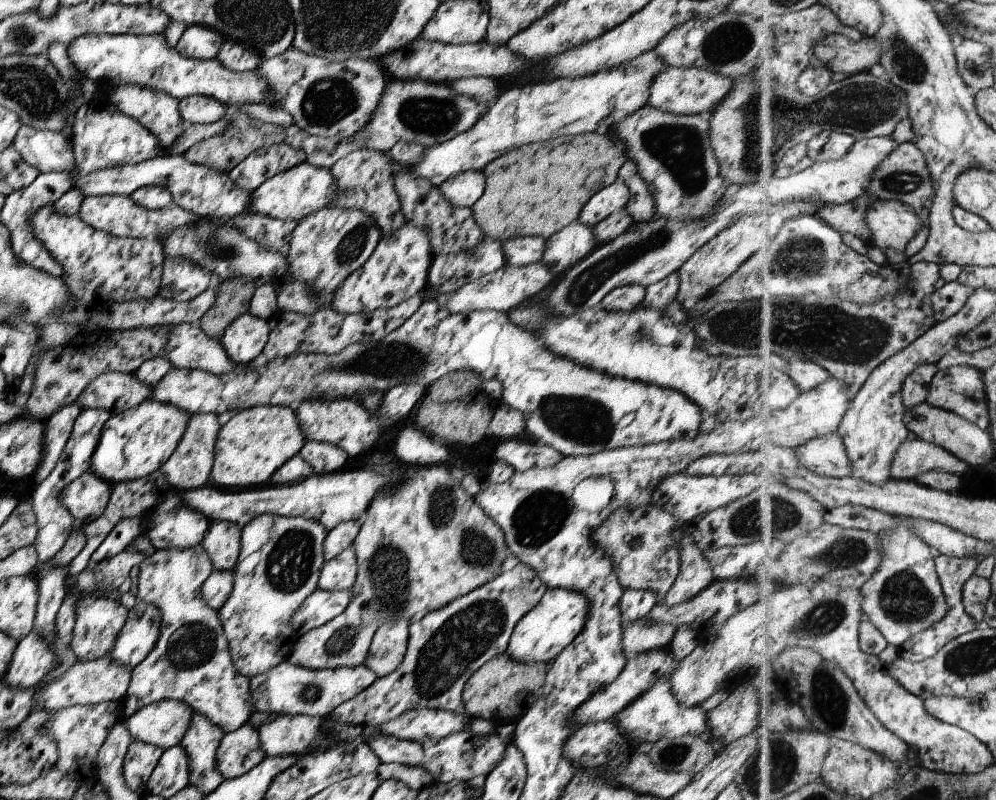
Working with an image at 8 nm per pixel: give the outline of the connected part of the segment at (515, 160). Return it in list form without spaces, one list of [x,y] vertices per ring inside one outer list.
[[[596,131],[573,136],[561,135],[514,148],[494,158],[481,169],[484,191],[470,206],[472,217],[488,240],[501,242],[525,235],[546,239],[575,221],[581,207],[593,194],[617,180],[617,171],[625,161],[622,148],[611,142],[607,134],[600,135]]]

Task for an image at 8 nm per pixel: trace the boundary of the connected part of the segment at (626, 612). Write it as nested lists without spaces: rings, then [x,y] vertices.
[[[624,589],[618,600],[622,628],[628,627],[636,620],[643,619],[656,603],[656,595],[651,591]]]

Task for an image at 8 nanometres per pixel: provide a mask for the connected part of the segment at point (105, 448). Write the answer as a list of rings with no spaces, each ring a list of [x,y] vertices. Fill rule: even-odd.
[[[142,400],[137,406],[103,423],[95,450],[90,458],[89,471],[107,484],[135,480],[155,472],[168,460],[182,437],[190,415],[176,406]]]

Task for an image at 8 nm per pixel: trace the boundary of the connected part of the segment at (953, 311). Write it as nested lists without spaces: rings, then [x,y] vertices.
[[[959,281],[945,283],[941,289],[934,290],[941,298],[933,296],[934,320],[939,324],[948,318],[954,317],[970,299],[972,288]]]

